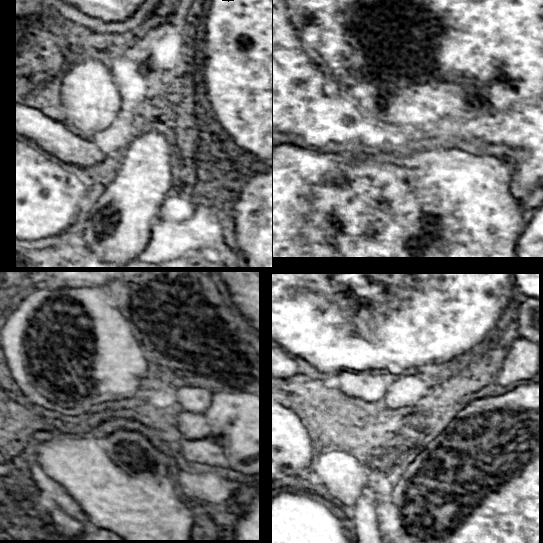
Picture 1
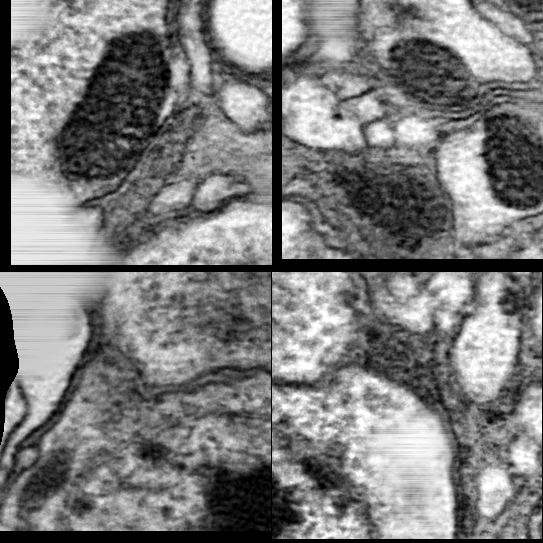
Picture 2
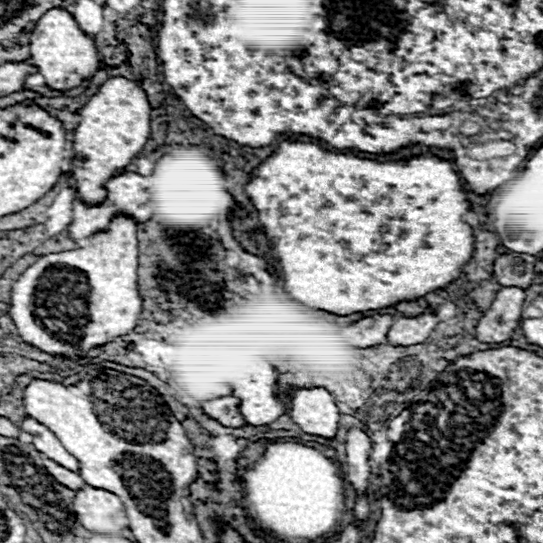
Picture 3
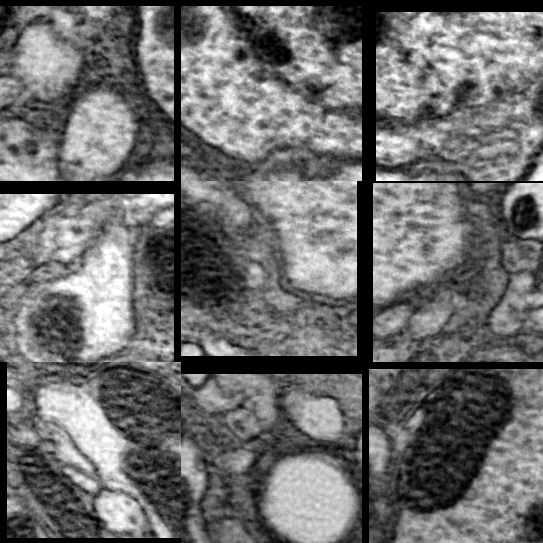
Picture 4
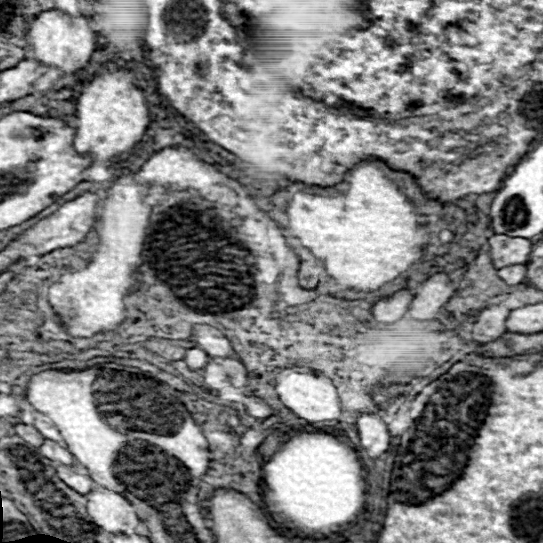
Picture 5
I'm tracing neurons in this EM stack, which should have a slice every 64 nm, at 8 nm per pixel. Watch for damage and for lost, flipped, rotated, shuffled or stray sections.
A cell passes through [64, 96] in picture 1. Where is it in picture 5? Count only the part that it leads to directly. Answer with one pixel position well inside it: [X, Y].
[60, 41]

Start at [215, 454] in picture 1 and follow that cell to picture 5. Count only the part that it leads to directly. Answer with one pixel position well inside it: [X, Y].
[256, 407]

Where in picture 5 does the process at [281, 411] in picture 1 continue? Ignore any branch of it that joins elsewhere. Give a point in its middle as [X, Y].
[209, 339]

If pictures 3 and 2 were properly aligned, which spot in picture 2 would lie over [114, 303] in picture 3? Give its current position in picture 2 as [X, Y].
[464, 177]

